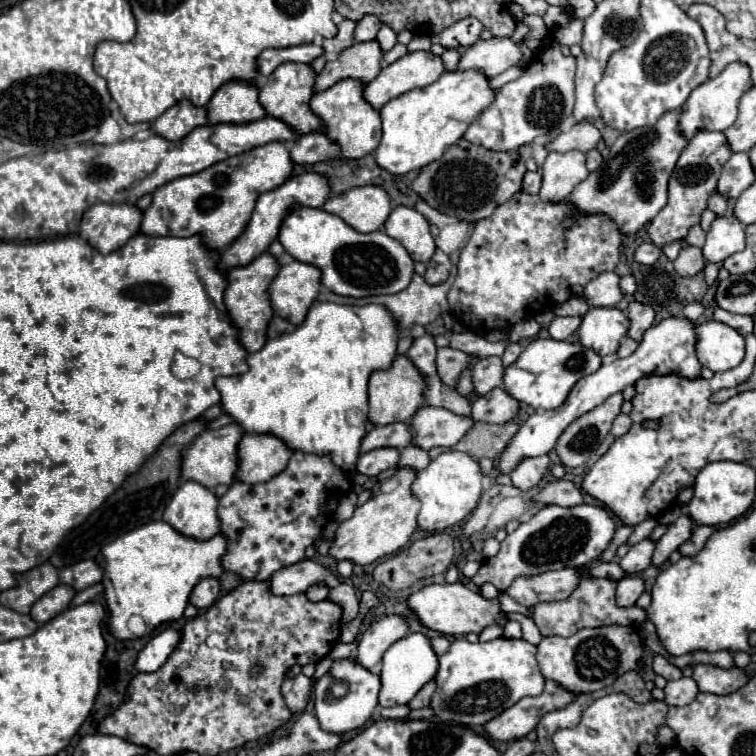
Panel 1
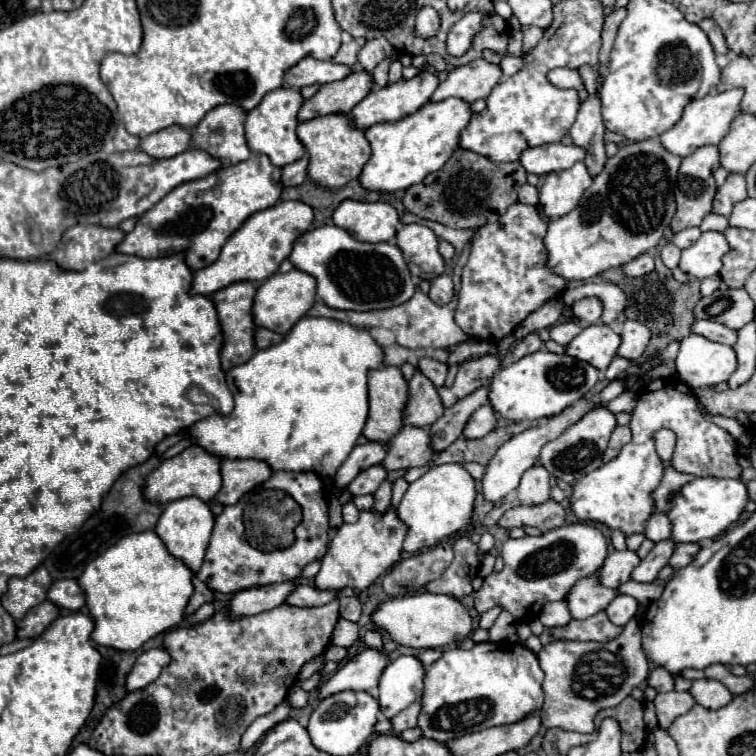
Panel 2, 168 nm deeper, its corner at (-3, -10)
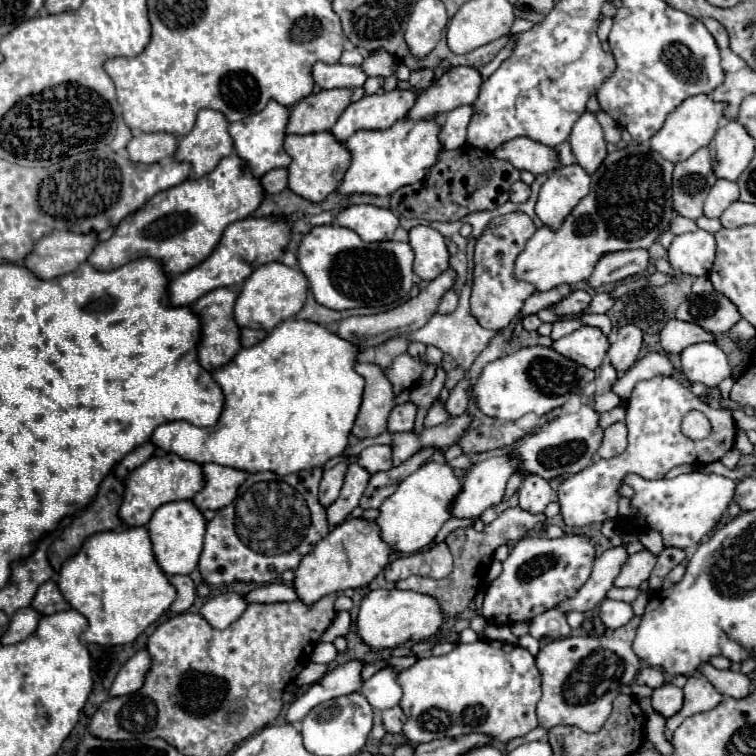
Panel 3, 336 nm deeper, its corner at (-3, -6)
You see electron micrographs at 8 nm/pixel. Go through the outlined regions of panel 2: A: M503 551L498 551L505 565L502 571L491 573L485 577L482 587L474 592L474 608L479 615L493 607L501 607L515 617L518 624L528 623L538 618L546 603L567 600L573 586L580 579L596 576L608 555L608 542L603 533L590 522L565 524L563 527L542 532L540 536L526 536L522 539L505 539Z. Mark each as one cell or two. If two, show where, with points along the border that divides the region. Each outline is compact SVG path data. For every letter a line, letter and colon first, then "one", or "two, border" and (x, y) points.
A: one

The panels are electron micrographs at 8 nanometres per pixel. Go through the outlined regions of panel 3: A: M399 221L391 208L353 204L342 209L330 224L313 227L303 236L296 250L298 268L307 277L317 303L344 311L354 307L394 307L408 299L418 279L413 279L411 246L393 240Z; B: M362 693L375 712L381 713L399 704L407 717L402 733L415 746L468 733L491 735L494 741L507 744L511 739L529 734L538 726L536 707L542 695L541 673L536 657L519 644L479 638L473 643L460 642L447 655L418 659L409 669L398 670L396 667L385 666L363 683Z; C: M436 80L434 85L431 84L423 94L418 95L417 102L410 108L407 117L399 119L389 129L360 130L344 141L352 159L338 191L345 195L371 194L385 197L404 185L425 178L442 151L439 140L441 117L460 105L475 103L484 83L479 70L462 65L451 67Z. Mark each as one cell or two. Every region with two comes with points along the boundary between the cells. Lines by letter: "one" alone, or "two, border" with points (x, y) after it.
A: two, border (333, 221), (350, 228), (362, 240), (392, 240)
B: two, border (400, 670), (396, 679), (402, 690), (399, 703)
C: two, border (440, 117), (423, 118), (407, 118)

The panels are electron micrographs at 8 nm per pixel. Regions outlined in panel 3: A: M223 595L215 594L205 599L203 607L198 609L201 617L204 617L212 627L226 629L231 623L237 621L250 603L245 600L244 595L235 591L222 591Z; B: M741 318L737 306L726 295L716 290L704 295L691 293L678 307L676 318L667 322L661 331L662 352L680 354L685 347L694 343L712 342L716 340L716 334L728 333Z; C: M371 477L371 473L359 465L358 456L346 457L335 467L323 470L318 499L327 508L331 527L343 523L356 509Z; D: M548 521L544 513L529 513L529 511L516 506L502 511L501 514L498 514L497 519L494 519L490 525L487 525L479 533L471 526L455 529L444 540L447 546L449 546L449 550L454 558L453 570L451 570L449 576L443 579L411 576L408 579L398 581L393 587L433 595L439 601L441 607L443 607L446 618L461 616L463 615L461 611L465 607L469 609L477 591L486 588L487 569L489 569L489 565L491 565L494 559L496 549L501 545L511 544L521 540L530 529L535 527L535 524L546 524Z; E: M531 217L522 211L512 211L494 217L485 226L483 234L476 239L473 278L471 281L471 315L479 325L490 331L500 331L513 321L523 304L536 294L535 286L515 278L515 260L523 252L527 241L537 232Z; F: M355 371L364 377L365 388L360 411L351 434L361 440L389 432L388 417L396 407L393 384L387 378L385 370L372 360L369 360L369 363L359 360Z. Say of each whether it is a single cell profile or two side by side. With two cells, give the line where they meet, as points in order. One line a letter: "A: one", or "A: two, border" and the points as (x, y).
A: one
B: two, border (676, 318), (695, 322), (707, 330), (716, 333)
C: two, border (357, 462), (353, 462), (347, 468), (336, 499), (326, 507)
D: one
E: one
F: one

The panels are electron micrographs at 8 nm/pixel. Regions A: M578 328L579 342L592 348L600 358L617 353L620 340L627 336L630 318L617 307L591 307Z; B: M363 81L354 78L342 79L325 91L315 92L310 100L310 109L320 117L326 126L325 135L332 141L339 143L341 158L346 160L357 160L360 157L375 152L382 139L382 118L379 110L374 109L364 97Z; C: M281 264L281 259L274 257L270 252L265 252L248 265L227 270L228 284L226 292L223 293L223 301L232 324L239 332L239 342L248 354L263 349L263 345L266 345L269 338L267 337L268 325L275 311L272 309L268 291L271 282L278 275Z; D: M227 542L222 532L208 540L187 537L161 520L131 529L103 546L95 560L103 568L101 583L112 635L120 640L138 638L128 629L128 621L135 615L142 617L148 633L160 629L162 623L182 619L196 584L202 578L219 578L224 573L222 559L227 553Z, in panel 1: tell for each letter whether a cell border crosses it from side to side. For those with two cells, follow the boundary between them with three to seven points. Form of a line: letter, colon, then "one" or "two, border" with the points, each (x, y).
A: one
B: one
C: one
D: one

